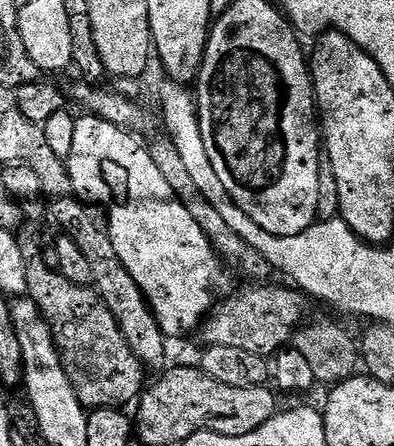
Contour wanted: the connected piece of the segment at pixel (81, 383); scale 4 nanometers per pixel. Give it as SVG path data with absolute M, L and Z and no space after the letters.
M30 222L18 229L21 255L25 258L27 275L27 296L41 310L55 344L59 348L59 357L73 382L73 390L84 408L122 409L130 402L138 401L144 391L143 361L135 356L121 332L117 318L105 306L94 287L69 282L43 257L43 244L39 241L39 228Z

